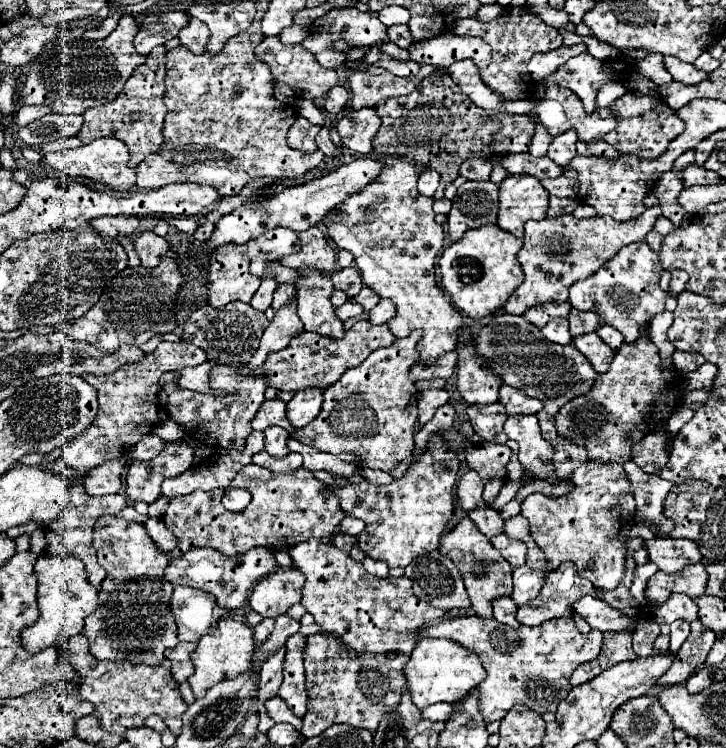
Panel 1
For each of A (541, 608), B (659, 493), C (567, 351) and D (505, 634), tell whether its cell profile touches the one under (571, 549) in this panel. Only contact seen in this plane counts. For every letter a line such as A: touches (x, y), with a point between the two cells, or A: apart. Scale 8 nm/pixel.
A: touches (577, 574)
B: touches (630, 488)
C: touches (577, 468)
D: apart

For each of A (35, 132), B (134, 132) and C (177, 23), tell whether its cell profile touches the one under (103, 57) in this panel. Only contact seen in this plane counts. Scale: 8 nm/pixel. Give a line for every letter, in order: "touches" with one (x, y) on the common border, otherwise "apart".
A: touches (67, 113)
B: touches (121, 91)
C: touches (134, 44)

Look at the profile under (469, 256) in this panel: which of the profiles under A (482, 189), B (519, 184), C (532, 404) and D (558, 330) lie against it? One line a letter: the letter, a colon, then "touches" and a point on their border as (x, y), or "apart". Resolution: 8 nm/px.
A: touches (474, 228)
B: touches (508, 232)
C: apart
D: apart

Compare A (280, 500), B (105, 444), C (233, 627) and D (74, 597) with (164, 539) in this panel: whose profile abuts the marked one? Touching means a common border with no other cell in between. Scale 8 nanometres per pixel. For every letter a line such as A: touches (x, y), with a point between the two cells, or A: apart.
A: touches (171, 532)
B: apart
C: apart
D: apart

